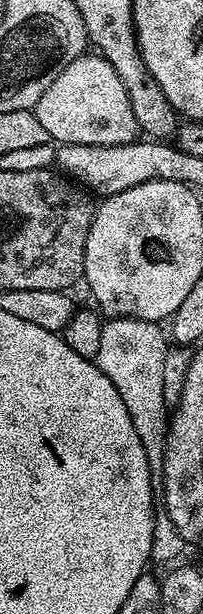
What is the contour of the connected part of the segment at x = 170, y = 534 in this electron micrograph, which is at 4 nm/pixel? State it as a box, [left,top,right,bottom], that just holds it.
[94,318,186,564]

